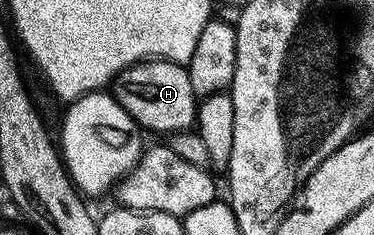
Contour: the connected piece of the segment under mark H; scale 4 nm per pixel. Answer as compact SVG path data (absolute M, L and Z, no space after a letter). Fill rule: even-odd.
M141 61L118 73L111 92L119 104L136 119L142 130L153 133L183 133L194 128L199 99L194 96L189 70L180 61Z

